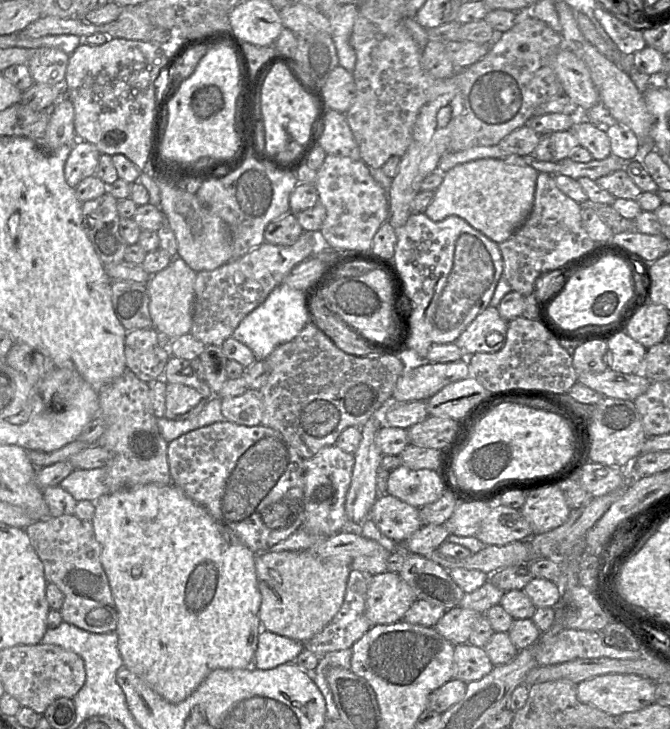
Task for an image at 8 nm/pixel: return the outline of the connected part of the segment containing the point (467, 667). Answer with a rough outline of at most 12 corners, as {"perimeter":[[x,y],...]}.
{"perimeter":[[455,645],[454,678],[480,680],[495,667],[484,648]]}

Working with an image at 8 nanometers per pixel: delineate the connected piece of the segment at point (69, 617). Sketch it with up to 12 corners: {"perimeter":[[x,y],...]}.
{"perimeter":[[74,514],[25,531],[62,620],[116,631],[118,612],[91,521]]}

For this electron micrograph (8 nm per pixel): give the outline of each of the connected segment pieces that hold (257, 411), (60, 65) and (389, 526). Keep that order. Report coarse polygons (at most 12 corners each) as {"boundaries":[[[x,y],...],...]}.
{"boundaries":[[[260,390],[221,399],[227,421],[244,426],[261,424]],[[54,47],[32,50],[35,84],[65,79],[69,55]],[[389,494],[377,497],[368,518],[403,543],[423,525],[419,508]]]}

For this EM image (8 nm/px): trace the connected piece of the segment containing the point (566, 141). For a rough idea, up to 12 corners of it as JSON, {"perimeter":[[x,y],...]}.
{"perimeter":[[571,131],[541,135],[531,155],[540,161],[569,158],[578,146]]}

